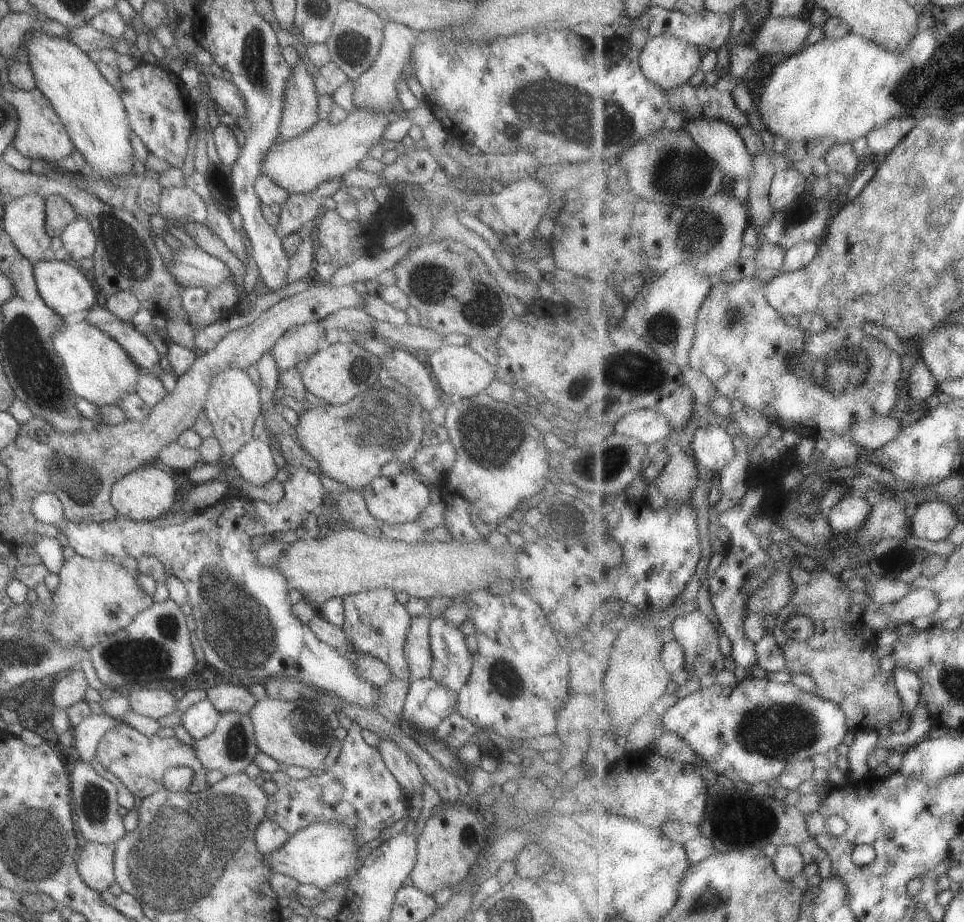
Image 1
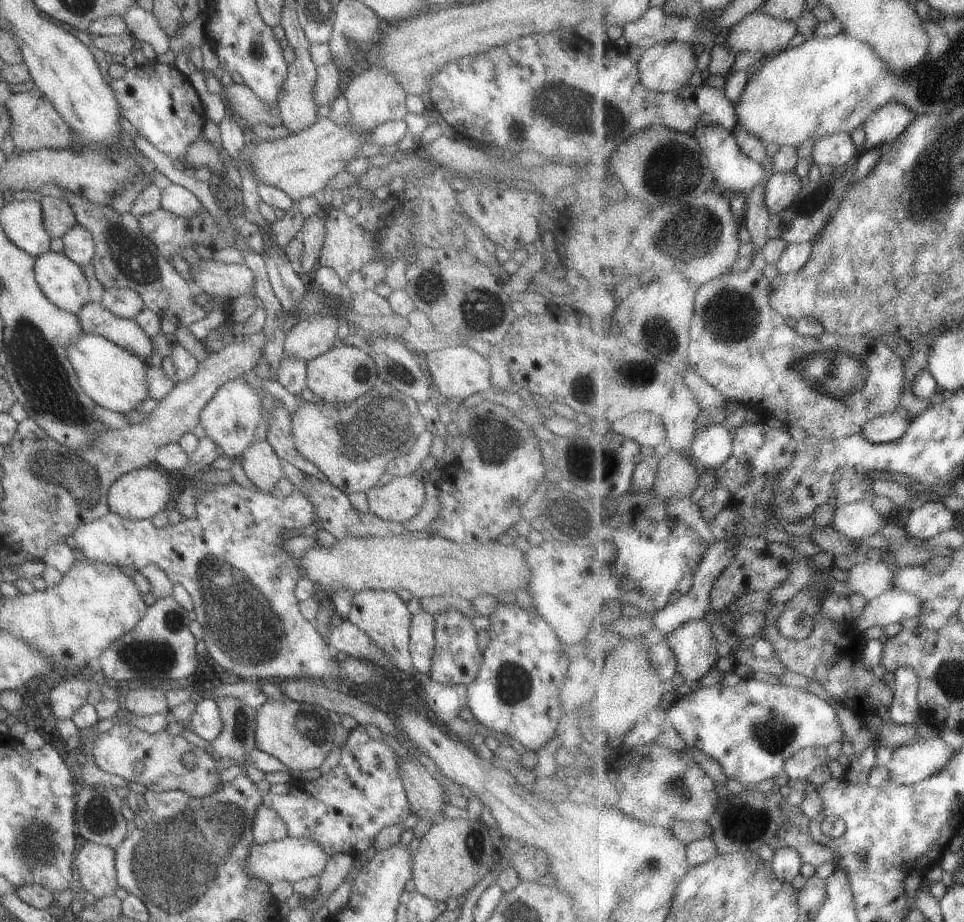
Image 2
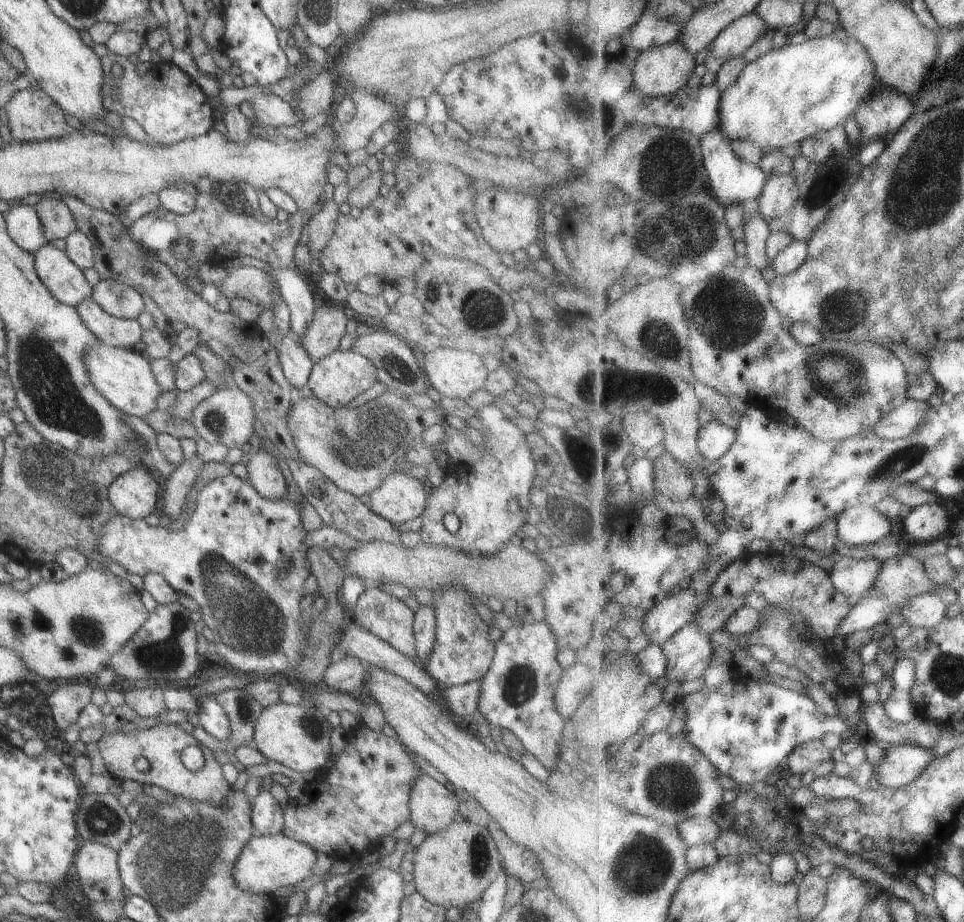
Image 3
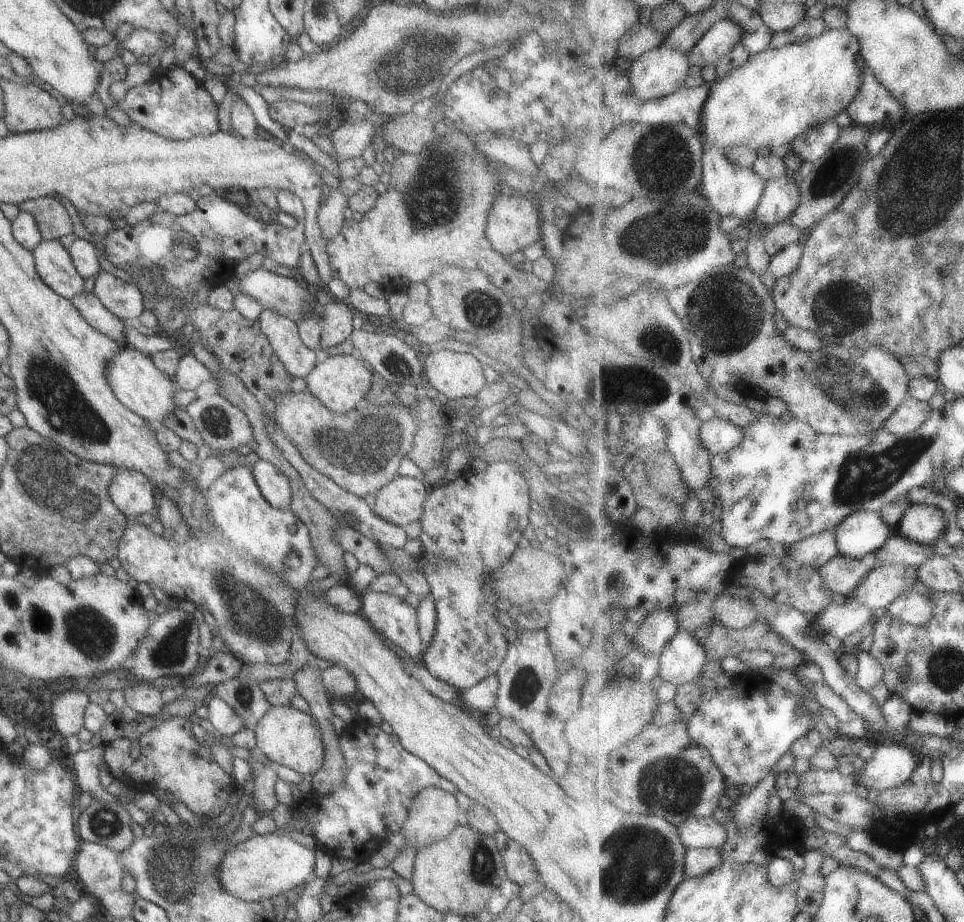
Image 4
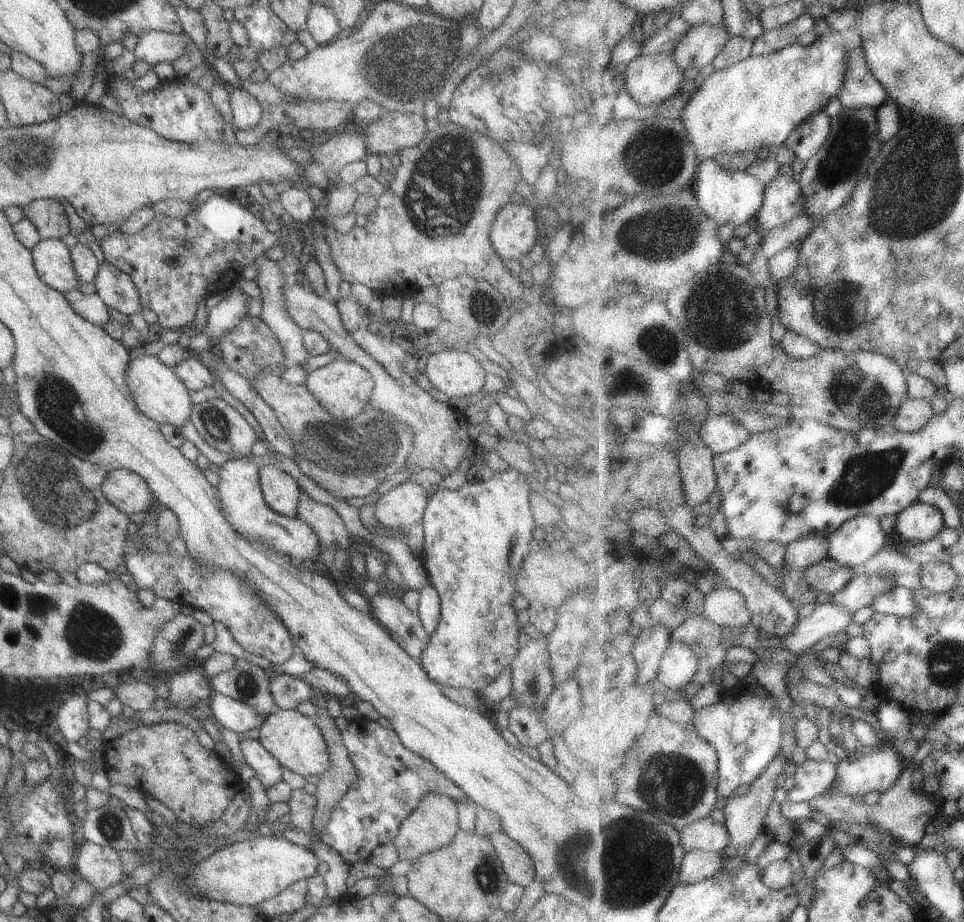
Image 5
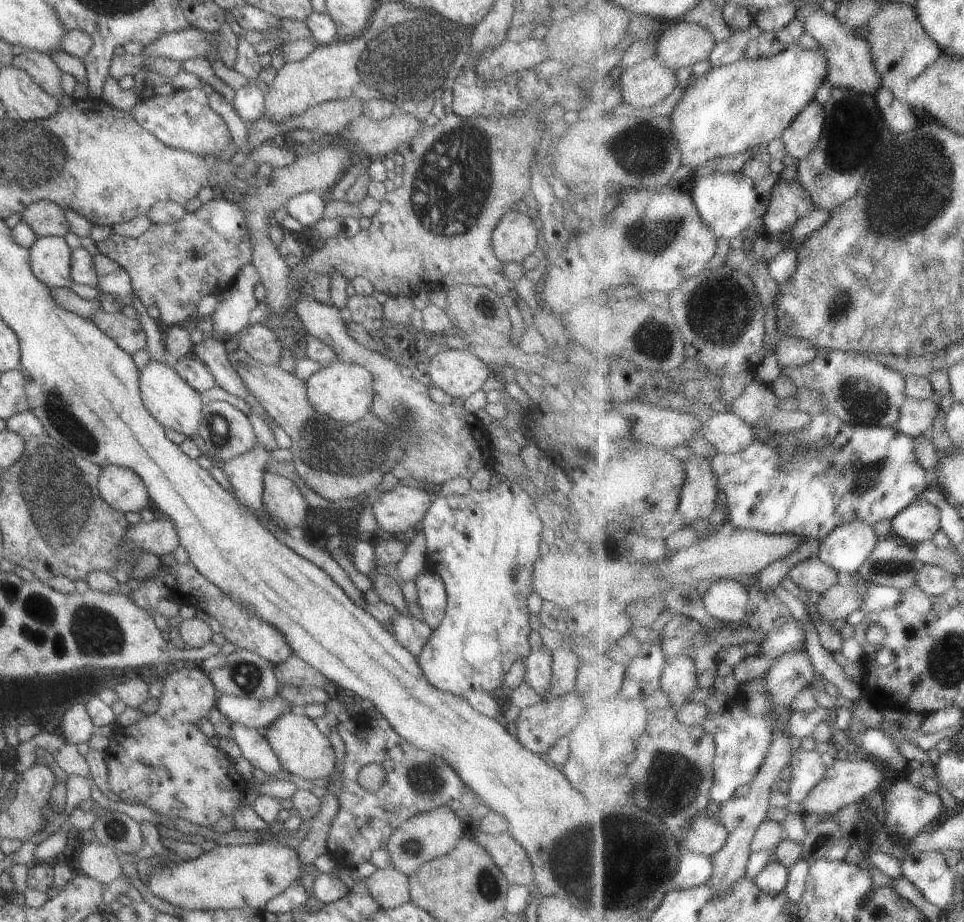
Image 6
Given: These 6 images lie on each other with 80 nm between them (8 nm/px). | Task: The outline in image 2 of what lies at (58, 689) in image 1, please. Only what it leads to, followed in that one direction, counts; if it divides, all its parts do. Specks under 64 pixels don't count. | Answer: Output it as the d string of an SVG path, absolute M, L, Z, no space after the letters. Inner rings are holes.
M68 676L55 685L48 696L55 720L70 718L74 710L85 703L85 697L91 688L89 681L73 676Z

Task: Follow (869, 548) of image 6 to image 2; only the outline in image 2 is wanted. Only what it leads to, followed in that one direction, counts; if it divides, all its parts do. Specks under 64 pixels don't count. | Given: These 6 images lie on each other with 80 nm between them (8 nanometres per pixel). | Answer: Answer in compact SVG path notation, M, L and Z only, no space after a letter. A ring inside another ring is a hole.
M859 501L843 505L835 511L833 528L852 541L865 541L881 532L888 522L869 501Z

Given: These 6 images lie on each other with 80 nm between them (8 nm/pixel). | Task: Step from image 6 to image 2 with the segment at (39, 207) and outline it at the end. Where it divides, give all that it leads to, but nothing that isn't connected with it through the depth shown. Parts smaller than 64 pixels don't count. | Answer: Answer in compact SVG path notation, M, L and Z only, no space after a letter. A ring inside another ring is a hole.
M55 197L39 199L42 214L42 225L47 236L61 238L71 227L76 225L76 220L70 206L63 200Z

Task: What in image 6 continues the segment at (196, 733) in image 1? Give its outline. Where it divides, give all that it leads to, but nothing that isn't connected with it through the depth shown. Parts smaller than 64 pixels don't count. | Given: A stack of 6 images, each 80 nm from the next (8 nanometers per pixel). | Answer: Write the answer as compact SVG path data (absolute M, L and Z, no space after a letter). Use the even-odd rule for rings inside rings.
M220 694L215 708L229 720L231 726L238 724L254 729L267 727L282 714L299 711L295 707L292 708L279 695L257 700Z

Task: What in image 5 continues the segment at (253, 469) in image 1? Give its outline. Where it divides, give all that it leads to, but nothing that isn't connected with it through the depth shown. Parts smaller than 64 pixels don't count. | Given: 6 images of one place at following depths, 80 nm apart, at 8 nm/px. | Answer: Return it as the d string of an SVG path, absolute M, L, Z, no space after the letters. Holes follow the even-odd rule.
M264 459L258 462L258 479L265 504L277 514L295 517L300 495L295 480Z

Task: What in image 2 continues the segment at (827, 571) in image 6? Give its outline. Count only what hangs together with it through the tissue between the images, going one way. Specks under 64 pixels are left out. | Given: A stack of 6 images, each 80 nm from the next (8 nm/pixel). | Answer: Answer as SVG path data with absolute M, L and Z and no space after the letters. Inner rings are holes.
M877 555L861 559L846 570L845 584L850 594L873 600L891 588L893 574Z

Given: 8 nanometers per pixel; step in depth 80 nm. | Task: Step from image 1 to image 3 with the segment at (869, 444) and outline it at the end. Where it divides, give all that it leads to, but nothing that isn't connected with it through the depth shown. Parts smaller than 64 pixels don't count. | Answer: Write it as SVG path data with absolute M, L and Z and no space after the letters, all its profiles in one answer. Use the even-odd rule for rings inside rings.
M909 398L879 421L873 433L889 440L904 439L919 428L930 412L929 403Z

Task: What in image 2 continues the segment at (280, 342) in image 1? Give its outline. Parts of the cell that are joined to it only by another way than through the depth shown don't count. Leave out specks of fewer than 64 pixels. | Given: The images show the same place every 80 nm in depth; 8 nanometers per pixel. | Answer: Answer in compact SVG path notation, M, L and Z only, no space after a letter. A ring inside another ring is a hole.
M310 314L295 323L285 335L282 352L286 357L308 361L327 352L337 343L337 326L340 322L332 314Z

